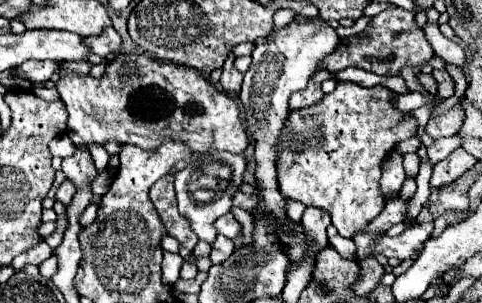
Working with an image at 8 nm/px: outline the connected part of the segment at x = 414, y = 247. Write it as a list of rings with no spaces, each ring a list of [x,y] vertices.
[[[414,223],[412,227],[406,227],[404,233],[396,237],[382,235],[376,239],[376,245],[372,249],[372,255],[384,255],[384,257],[398,257],[398,259],[412,259],[412,255],[422,251],[422,243],[432,235],[432,223]]]

